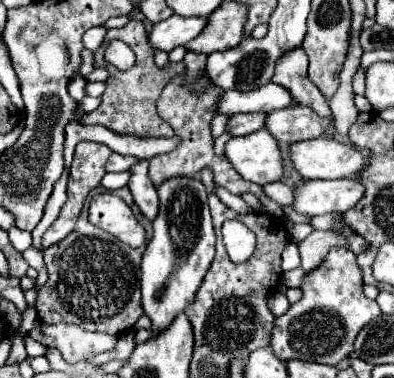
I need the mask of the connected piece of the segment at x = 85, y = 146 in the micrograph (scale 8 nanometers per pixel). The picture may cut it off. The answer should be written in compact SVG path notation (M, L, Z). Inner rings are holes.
M80 142L76 146L76 154L74 154L74 160L72 160L72 166L70 166L70 180L68 180L68 200L66 204L62 206L62 212L58 216L58 220L46 230L46 234L42 236L42 248L48 248L48 246L54 246L58 244L64 236L68 236L72 230L74 230L74 224L82 212L82 206L84 206L84 200L88 198L90 190L98 188L100 186L100 180L102 176L106 174L104 170L104 164L106 160L110 158L112 150L104 144L98 144L98 142Z

